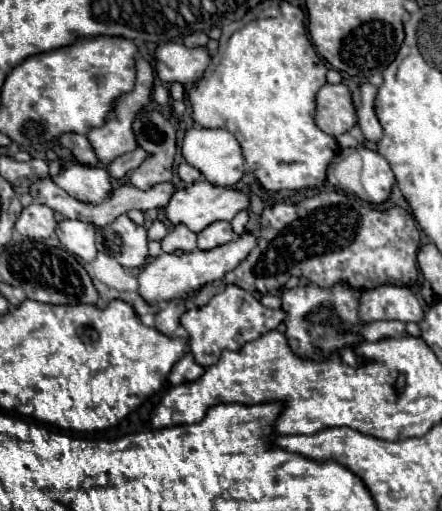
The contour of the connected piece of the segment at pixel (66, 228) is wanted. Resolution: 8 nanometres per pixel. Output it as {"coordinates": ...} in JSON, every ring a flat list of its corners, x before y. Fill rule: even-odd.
{"coordinates":[[62,219,56,227,56,235,60,243,72,251,76,257,92,263,96,257,96,243,94,243,94,225,78,219]]}

